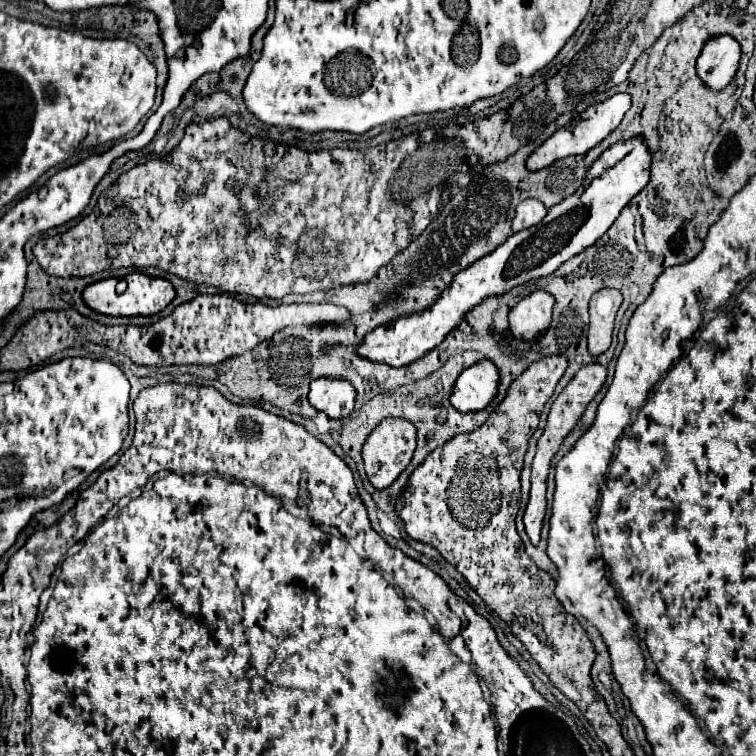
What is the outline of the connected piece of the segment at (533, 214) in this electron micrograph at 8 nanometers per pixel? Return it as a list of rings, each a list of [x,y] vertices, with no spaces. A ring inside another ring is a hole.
[[[524,199],[516,207],[516,217],[512,221],[512,229],[522,231],[522,229],[532,227],[534,223],[540,223],[546,217],[546,211],[548,209],[538,199]]]

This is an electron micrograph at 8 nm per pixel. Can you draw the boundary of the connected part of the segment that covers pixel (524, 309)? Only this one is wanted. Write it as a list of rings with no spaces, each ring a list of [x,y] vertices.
[[[534,291],[510,311],[510,333],[520,341],[534,341],[552,321],[554,297],[546,291]]]

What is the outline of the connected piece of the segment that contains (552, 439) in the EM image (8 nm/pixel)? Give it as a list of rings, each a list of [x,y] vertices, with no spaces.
[[[600,363],[586,365],[586,367],[582,367],[582,371],[578,371],[578,375],[574,375],[574,379],[564,387],[564,391],[554,401],[550,415],[548,415],[546,429],[544,429],[542,437],[538,439],[538,451],[536,451],[534,461],[532,461],[532,489],[530,489],[530,501],[528,503],[534,503],[534,499],[546,499],[546,477],[548,477],[548,471],[550,471],[550,461],[558,453],[558,449],[560,449],[562,441],[568,437],[568,433],[576,427],[586,405],[602,389],[604,381],[606,381],[606,367],[602,367]]]

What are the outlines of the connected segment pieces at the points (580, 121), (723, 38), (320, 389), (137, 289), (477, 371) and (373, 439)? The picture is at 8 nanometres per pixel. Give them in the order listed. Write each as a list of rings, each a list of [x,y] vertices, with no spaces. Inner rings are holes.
[[[616,93],[612,97],[608,97],[602,103],[594,103],[590,105],[584,113],[578,113],[574,117],[574,129],[558,129],[556,133],[552,133],[528,159],[526,159],[526,169],[528,171],[538,171],[548,167],[550,163],[562,159],[562,157],[570,157],[570,155],[584,155],[588,153],[592,147],[596,147],[606,135],[610,135],[610,131],[614,131],[624,113],[630,109],[630,95],[628,93]]]
[[[716,35],[706,41],[698,57],[698,75],[710,89],[724,89],[736,75],[740,45],[730,35]]]
[[[314,379],[308,395],[312,407],[326,413],[330,419],[344,419],[354,411],[356,391],[344,379]]]
[[[130,273],[126,275],[126,283],[128,283],[128,289],[118,295],[116,293],[116,283],[118,279],[102,279],[102,281],[96,281],[92,285],[86,287],[86,291],[82,291],[82,299],[84,303],[102,313],[102,315],[114,315],[114,317],[120,317],[120,315],[126,315],[126,317],[132,317],[132,315],[154,315],[154,313],[160,313],[176,295],[172,283],[168,279],[160,279],[160,277],[148,277],[144,273]]]
[[[482,359],[472,367],[468,367],[456,379],[450,401],[458,411],[466,413],[480,411],[486,405],[490,405],[490,401],[496,397],[498,383],[500,383],[498,367],[492,361]]]
[[[384,419],[366,439],[364,443],[364,465],[366,465],[366,475],[370,479],[370,483],[376,489],[386,489],[388,485],[392,485],[398,475],[408,467],[408,463],[412,461],[416,449],[416,429],[410,421],[404,419]]]

